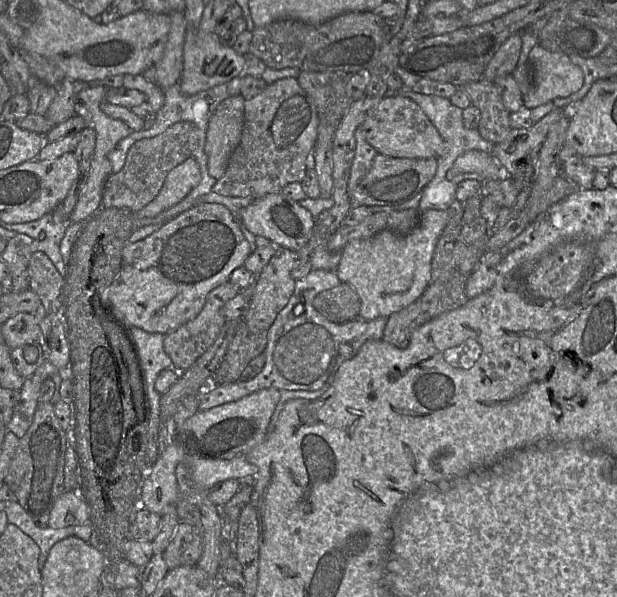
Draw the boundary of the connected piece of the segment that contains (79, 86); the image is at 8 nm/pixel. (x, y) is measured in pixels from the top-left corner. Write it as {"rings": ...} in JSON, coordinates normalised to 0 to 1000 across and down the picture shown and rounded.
{"rings":[[[107,129],[92,147],[91,161],[83,173],[75,196],[84,213],[92,211],[126,189],[123,162],[130,152],[141,147],[144,139]]]}

